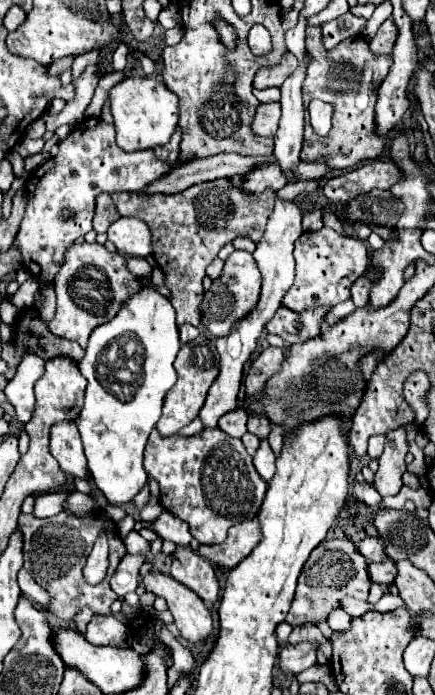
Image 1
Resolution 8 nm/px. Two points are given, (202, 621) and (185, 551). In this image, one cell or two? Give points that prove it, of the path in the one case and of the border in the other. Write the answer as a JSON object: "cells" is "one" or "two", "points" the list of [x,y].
{"cells":"two","points":[[167,571],[174,580],[181,582],[186,588],[190,588],[190,590],[193,590],[200,596],[204,604],[210,608]]}

